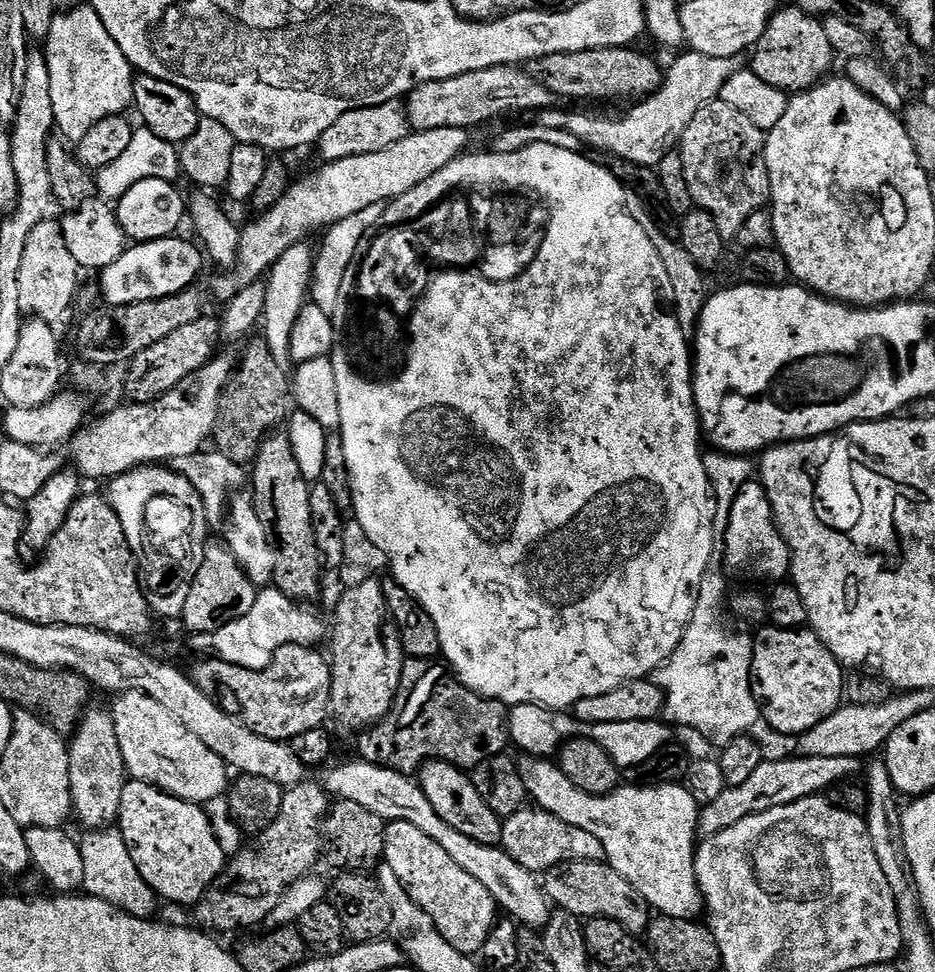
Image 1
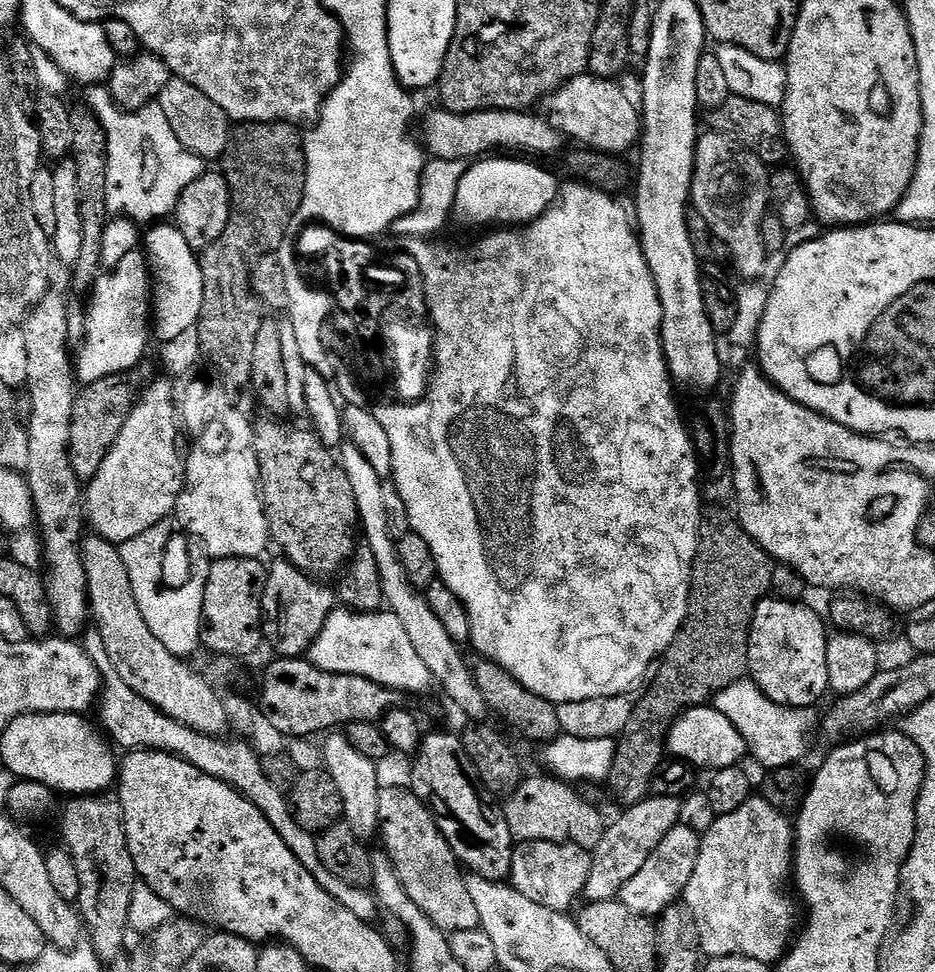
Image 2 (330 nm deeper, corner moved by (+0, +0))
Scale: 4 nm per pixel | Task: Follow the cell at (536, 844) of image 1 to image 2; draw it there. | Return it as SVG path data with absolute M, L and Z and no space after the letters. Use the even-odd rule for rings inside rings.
M551 774L521 779L518 790L503 801L506 826L510 826L513 841L545 840L555 844L576 844L589 850L601 841L606 820L588 800L575 792L571 783Z

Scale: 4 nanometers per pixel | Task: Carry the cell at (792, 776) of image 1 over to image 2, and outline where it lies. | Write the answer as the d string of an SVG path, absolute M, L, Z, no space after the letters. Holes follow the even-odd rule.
M679 826L670 830L661 845L648 858L634 877L626 882L618 897L632 913L649 918L659 917L665 909L677 903L689 885L700 853L701 833Z

